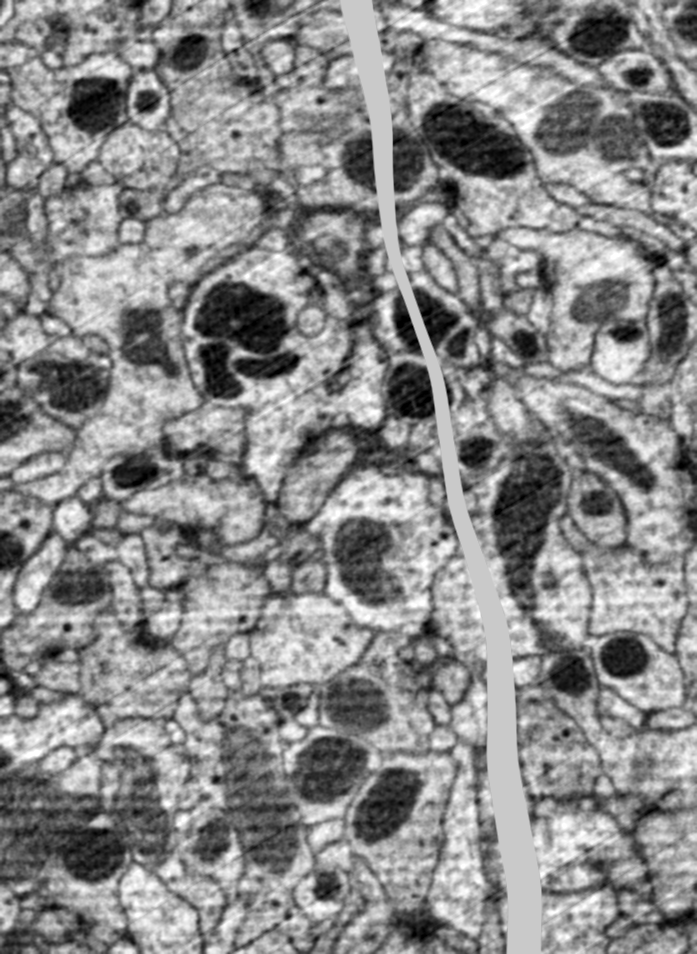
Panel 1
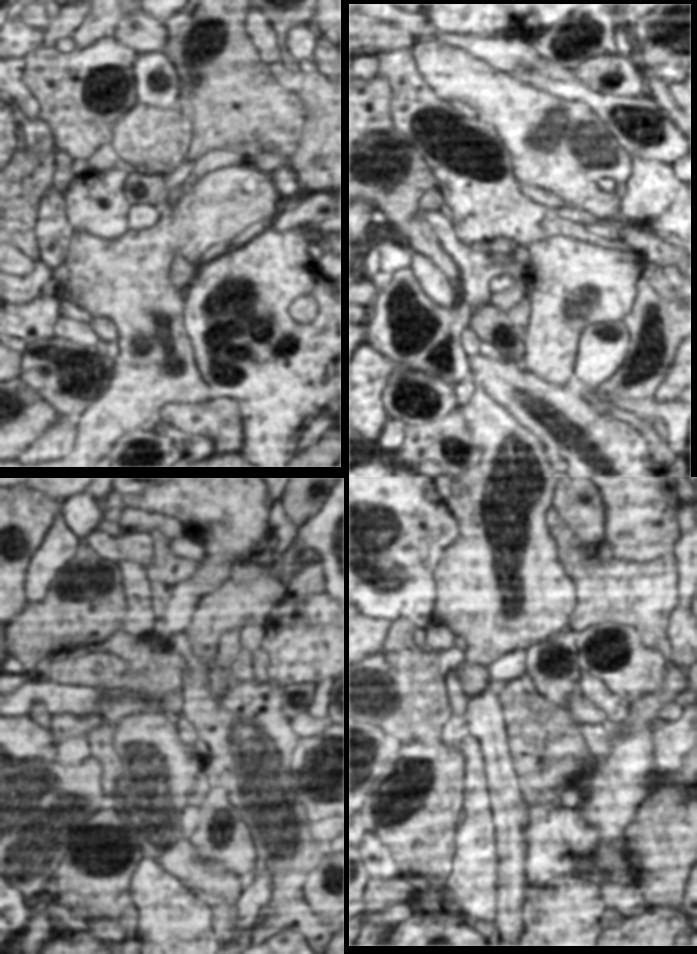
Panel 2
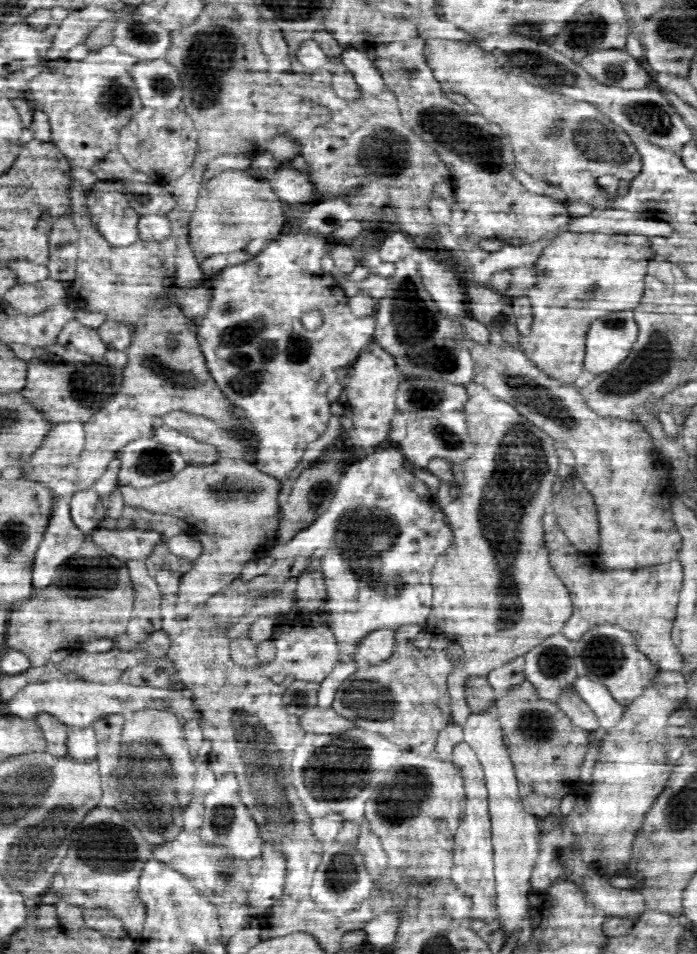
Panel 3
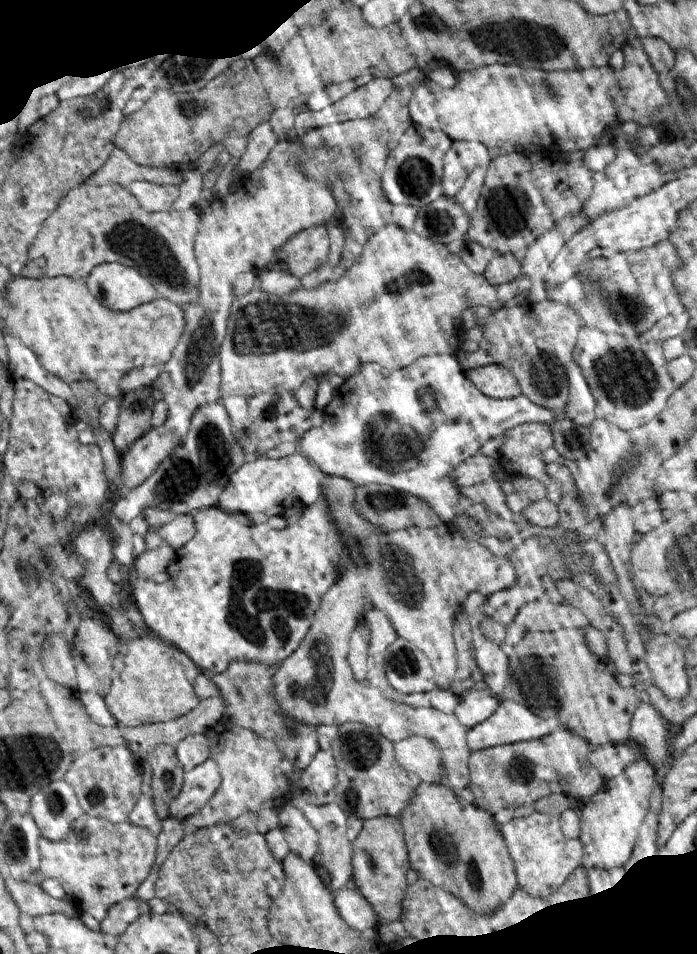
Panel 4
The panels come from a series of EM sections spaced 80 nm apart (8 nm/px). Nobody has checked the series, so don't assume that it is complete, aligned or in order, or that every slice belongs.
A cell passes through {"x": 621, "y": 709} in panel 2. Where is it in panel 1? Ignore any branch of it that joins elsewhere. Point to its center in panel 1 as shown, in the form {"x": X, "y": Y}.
{"x": 610, "y": 702}

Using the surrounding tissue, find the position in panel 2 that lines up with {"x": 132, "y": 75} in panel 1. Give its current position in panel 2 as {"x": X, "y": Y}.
{"x": 146, "y": 61}

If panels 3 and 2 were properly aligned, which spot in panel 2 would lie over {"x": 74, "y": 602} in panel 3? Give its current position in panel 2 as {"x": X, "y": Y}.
{"x": 69, "y": 602}

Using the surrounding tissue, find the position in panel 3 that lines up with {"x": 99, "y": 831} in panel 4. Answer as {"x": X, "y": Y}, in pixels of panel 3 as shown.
{"x": 115, "y": 112}

